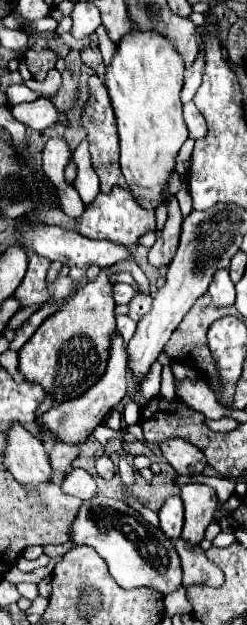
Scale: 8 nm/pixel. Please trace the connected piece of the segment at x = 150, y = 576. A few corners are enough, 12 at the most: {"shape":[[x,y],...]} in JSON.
{"shape":[[94,496],[70,532],[122,588],[182,586],[174,544],[124,500]]}

